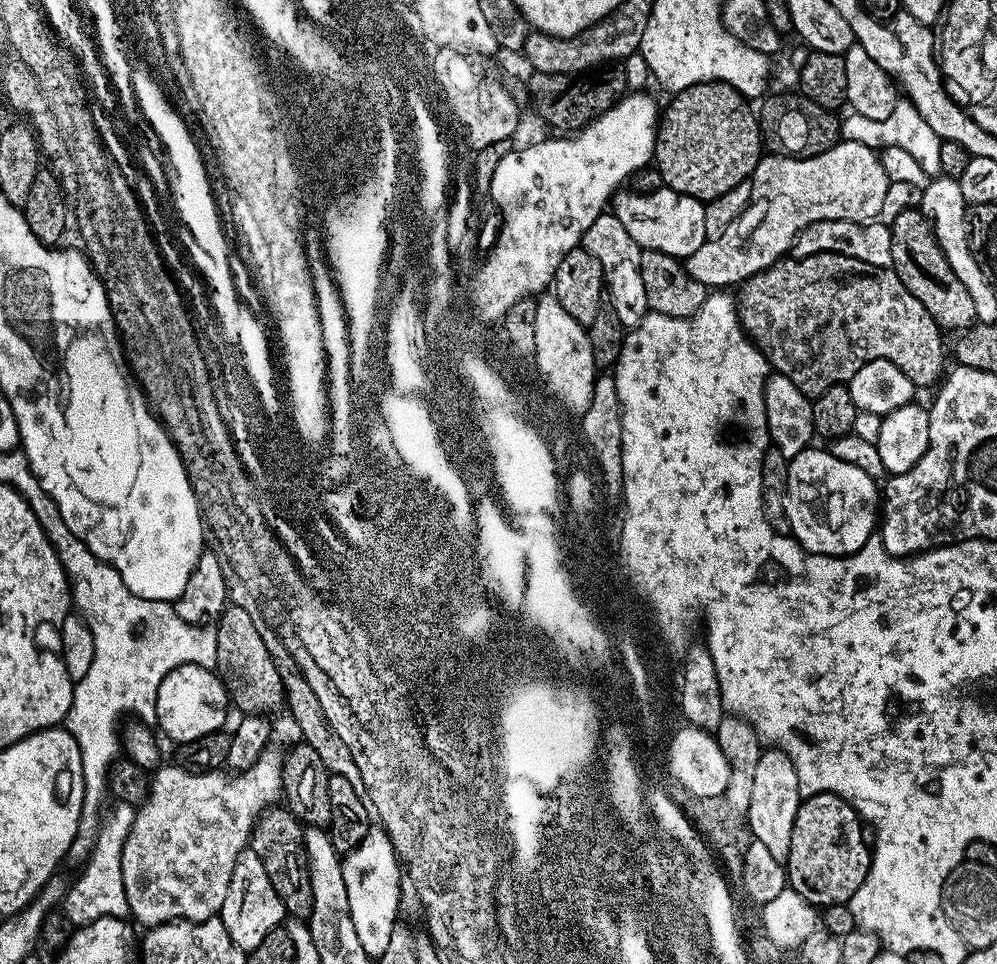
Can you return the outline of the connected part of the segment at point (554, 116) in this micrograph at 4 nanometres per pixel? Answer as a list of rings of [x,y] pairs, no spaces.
[[[616,62],[593,68],[590,72],[581,72],[579,76],[532,72],[529,77],[528,92],[532,95],[533,106],[550,127],[561,128],[564,134],[575,133],[591,124],[603,112],[623,100],[629,91],[623,67]]]

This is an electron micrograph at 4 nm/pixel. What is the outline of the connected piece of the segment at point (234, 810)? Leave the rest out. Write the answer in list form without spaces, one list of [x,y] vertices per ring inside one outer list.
[[[267,748],[258,760],[254,762],[246,771],[229,774],[224,770],[215,772],[190,772],[186,768],[181,768],[175,763],[169,762],[157,767],[151,773],[151,784],[148,796],[144,802],[136,809],[134,826],[130,826],[130,838],[126,838],[126,846],[122,846],[122,886],[126,890],[126,902],[131,919],[137,925],[155,926],[157,924],[169,924],[172,920],[210,920],[219,913],[222,902],[226,902],[226,890],[230,890],[230,878],[234,874],[234,866],[238,858],[249,847],[252,830],[260,816],[273,807],[283,797],[284,769],[282,770],[282,756],[274,750]]]

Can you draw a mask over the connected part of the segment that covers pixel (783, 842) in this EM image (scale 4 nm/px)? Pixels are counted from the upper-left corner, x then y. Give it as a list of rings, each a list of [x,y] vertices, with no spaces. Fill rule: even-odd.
[[[772,746],[761,751],[758,770],[754,770],[754,787],[746,813],[746,828],[752,840],[762,842],[762,846],[767,846],[770,854],[774,854],[774,858],[781,862],[787,861],[790,854],[790,834],[794,834],[794,818],[800,809],[801,799],[794,762],[790,762],[788,755],[781,752],[779,747]]]

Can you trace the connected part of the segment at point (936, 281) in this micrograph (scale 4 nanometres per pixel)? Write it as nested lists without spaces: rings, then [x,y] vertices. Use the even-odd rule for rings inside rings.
[[[908,208],[898,214],[890,225],[892,232],[893,260],[891,269],[898,274],[902,286],[926,306],[928,313],[936,319],[941,329],[956,328],[963,330],[977,323],[974,314],[974,301],[966,291],[966,286],[958,282],[954,270],[950,270],[950,262],[942,254],[938,246],[938,238],[932,229],[932,222],[917,208]]]

